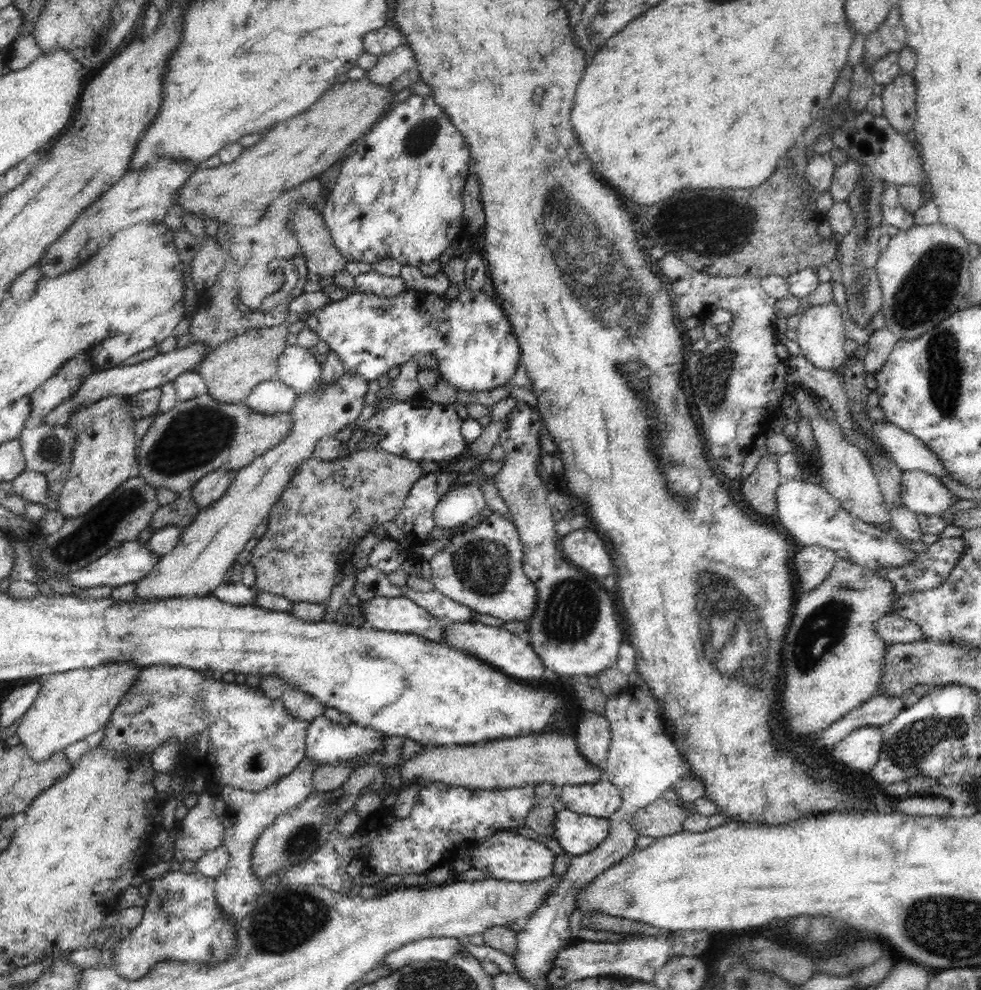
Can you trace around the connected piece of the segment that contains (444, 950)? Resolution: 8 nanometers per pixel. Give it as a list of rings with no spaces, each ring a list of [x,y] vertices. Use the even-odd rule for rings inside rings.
[[[448,937],[421,938],[392,950],[377,964],[378,968],[390,968],[395,971],[410,962],[436,960],[452,961],[456,953],[465,952],[460,939]]]

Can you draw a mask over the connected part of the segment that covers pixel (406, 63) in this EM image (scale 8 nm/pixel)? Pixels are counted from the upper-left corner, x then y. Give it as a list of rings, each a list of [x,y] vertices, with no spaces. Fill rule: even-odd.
[[[402,44],[390,54],[379,57],[376,66],[367,71],[366,76],[376,85],[389,85],[394,78],[398,78],[406,70],[416,69],[417,66],[418,61],[412,47]]]

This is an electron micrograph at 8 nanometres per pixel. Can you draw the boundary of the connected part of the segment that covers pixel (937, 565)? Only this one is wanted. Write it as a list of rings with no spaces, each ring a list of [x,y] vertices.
[[[960,536],[938,539],[936,542],[929,544],[926,550],[915,552],[911,561],[904,566],[900,565],[892,568],[876,567],[873,571],[876,576],[893,584],[893,600],[895,602],[904,592],[934,588],[943,583],[964,551],[965,542]]]

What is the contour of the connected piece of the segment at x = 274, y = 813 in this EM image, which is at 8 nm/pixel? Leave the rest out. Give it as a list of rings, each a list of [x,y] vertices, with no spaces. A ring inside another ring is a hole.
[[[305,756],[290,774],[279,778],[275,784],[268,786],[265,790],[247,792],[234,786],[222,788],[221,799],[227,804],[225,816],[231,819],[232,826],[225,829],[223,844],[228,849],[229,861],[226,868],[222,870],[222,874],[218,874],[215,878],[215,895],[218,908],[229,920],[239,923],[254,908],[258,897],[263,893],[262,883],[252,873],[252,863],[250,863],[258,836],[278,816],[288,812],[290,808],[296,808],[311,793],[315,792],[312,776],[314,776],[314,770],[320,765],[314,759]]]

